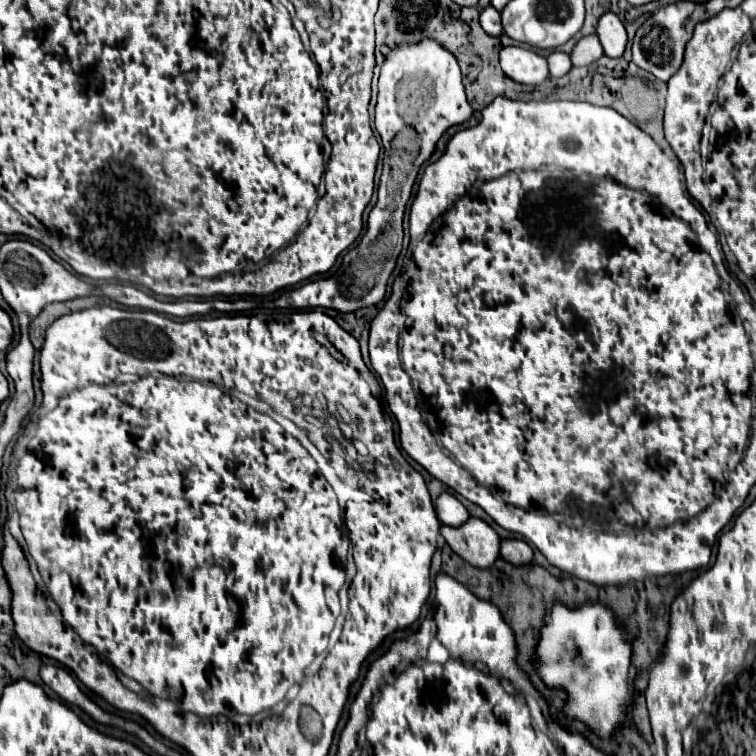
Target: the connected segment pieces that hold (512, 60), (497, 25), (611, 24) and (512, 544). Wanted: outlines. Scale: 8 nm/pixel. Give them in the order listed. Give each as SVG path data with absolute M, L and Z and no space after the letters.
M503 47L499 59L501 59L503 73L517 83L539 85L549 77L547 59L531 49Z
M489 5L489 7L485 7L485 9L481 11L479 23L481 23L481 27L483 27L489 35L493 35L493 37L499 37L499 35L503 33L501 13L499 13L499 11L495 11L491 5Z
M605 13L597 25L597 37L607 57L621 57L627 47L627 31L615 13Z
M503 539L501 557L513 565L533 563L533 549L521 539Z

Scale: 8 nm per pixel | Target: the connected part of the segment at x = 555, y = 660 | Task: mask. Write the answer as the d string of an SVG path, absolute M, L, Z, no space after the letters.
M587 603L575 611L563 609L563 605L555 605L555 613L547 617L547 625L543 627L543 641L539 641L539 657L541 657L541 677L549 687L563 687L569 693L567 713L575 719L581 719L601 737L611 735L615 727L623 721L627 707L631 705L629 695L629 665L631 665L631 635L623 631L623 627L615 621L615 615L609 607L601 603Z

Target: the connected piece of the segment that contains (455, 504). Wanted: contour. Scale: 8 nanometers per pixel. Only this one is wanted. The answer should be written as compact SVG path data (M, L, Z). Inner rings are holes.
M451 493L439 495L439 499L435 501L435 511L437 511L437 517L441 519L441 523L451 525L451 527L459 527L469 519L469 511Z

